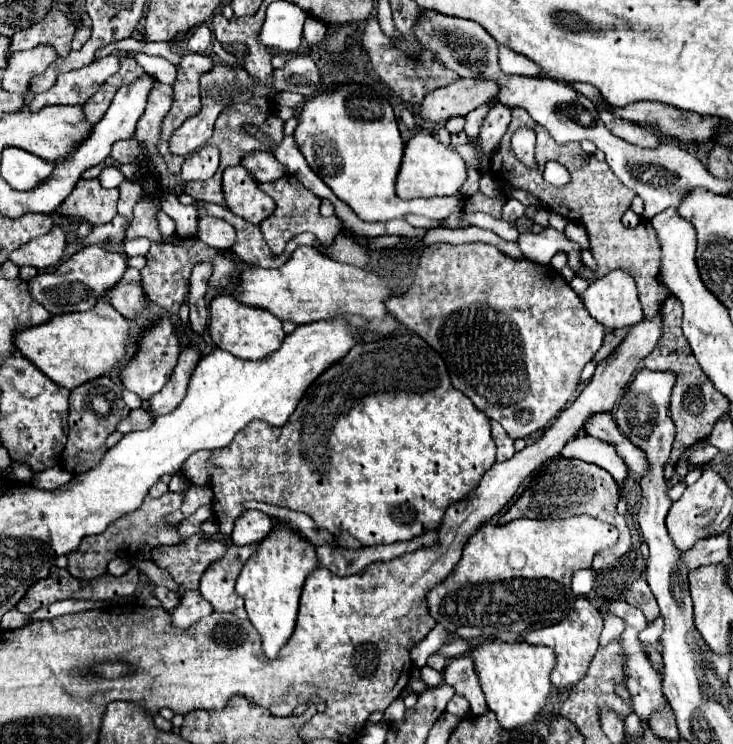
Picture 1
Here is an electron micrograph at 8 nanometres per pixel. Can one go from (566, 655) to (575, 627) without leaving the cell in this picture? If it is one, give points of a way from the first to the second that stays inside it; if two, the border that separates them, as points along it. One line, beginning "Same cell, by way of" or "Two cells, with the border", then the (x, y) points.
Same cell, by way of (563, 651)

